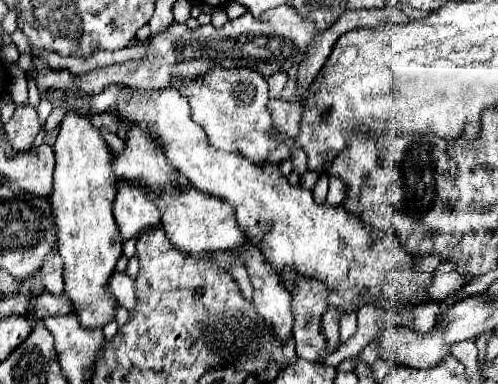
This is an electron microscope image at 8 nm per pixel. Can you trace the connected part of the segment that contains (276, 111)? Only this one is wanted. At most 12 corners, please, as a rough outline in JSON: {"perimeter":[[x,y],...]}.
{"perimeter":[[269,99],[273,125],[297,137],[303,105]]}

